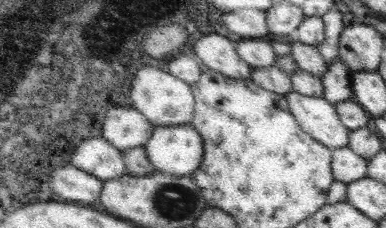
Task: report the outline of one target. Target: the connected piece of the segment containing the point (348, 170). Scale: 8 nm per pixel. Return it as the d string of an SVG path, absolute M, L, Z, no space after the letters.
M348 147L342 149L332 149L332 161L330 161L332 177L334 181L348 185L356 179L366 177L366 161L354 155Z

